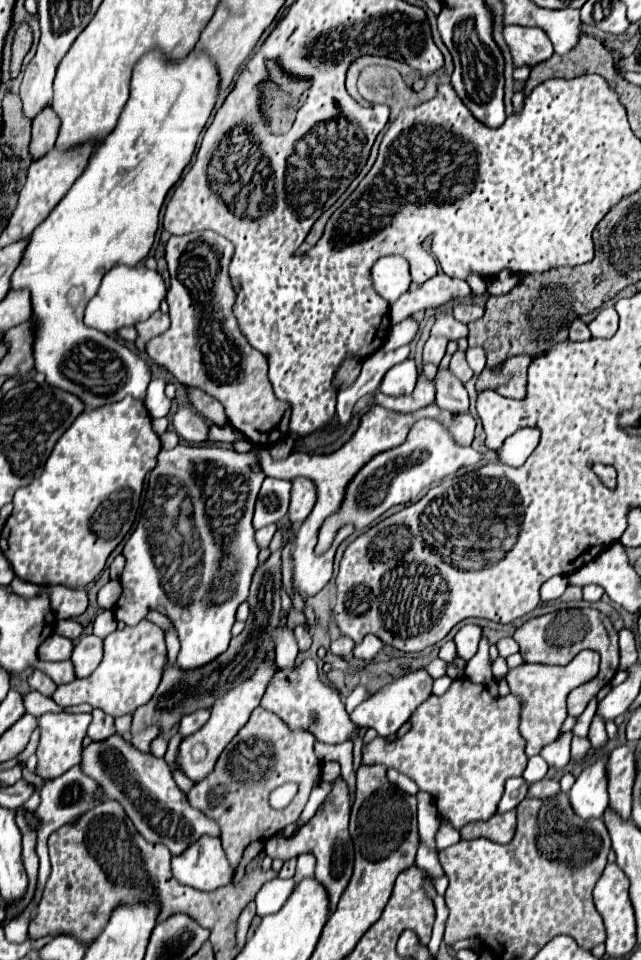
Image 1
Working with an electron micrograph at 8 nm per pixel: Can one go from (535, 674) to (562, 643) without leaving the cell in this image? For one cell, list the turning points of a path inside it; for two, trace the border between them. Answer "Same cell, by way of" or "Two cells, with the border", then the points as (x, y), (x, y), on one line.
Two cells, with the border (524, 663), (568, 666), (568, 663), (578, 653), (585, 650), (597, 651), (600, 657)

